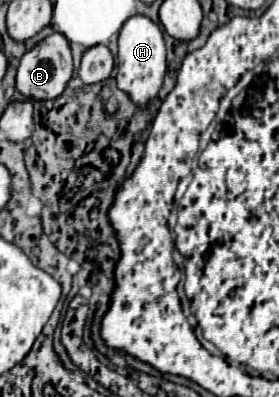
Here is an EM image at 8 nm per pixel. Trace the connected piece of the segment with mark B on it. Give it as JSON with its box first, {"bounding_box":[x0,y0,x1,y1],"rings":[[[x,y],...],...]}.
{"bounding_box":[16,32,74,100],"rings":[[[54,32],[48,38],[44,38],[42,42],[38,42],[38,46],[34,50],[30,50],[28,54],[22,56],[18,74],[16,74],[16,90],[22,96],[26,96],[28,100],[52,100],[64,92],[66,84],[72,78],[72,72],[74,72],[74,64],[72,64],[70,44],[62,34]]]}

